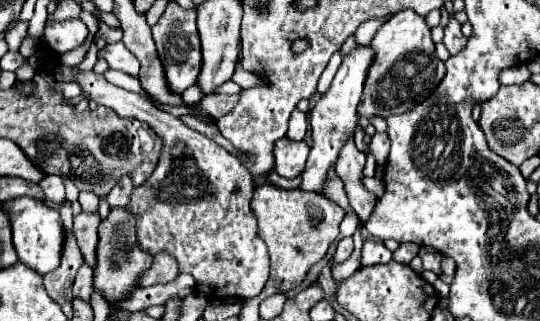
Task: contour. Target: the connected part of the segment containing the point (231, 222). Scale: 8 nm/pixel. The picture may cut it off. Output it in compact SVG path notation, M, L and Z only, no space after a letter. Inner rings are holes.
M60 66L56 78L80 82L82 92L86 92L90 100L114 108L116 114L124 118L148 122L164 140L156 170L142 186L134 188L130 204L126 206L136 216L138 244L154 256L162 250L174 254L180 272L192 274L196 292L208 298L256 298L268 280L270 260L266 244L258 238L258 224L250 208L254 184L238 158L204 134L190 130L176 116L158 110L140 94L112 86L102 74Z

